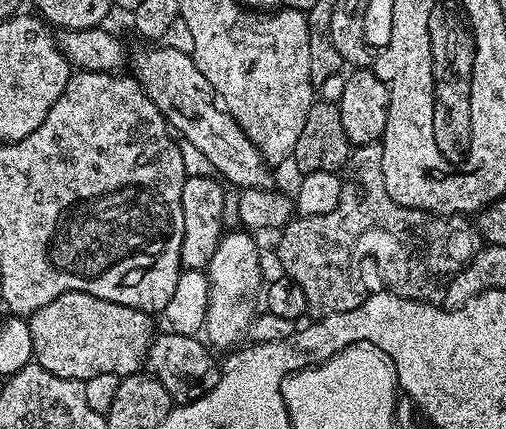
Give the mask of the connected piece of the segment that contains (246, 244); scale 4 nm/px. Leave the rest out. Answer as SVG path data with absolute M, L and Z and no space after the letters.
M227 232L220 239L216 247L216 255L212 255L208 266L210 298L208 299L204 337L215 350L233 350L249 334L250 324L256 316L254 296L257 293L259 296L264 285L262 257L258 254L258 245L249 237L251 236L249 232L242 232L244 233Z

